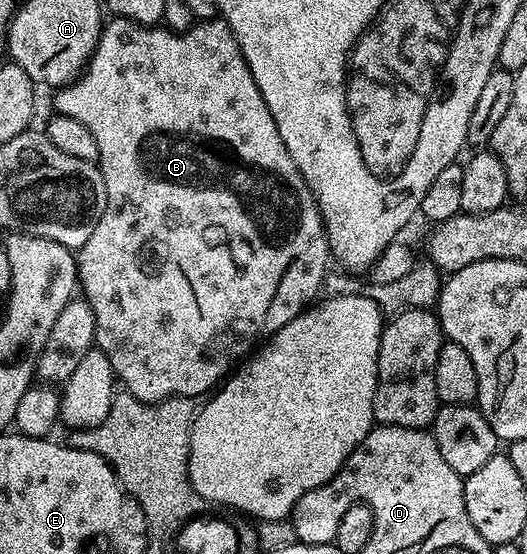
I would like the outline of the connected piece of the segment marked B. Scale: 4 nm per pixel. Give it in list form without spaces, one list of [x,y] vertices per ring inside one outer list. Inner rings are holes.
[[[221,17],[195,22],[183,32],[171,31],[162,25],[146,27],[131,19],[111,18],[103,26],[86,70],[73,83],[55,90],[53,95],[53,110],[57,114],[76,117],[76,121],[96,137],[97,166],[104,177],[104,213],[100,221],[96,221],[92,237],[81,240],[79,247],[82,248],[76,251],[78,282],[94,314],[97,350],[108,357],[117,382],[141,403],[162,403],[175,395],[199,397],[213,392],[239,360],[249,356],[259,344],[315,302],[314,294],[321,289],[322,278],[326,275],[326,262],[332,259],[318,202],[300,169],[296,169],[296,161],[292,161],[292,153],[288,153],[280,129],[276,129],[276,121],[252,77],[252,69],[248,69],[248,61],[244,61],[244,53],[232,29]]]

